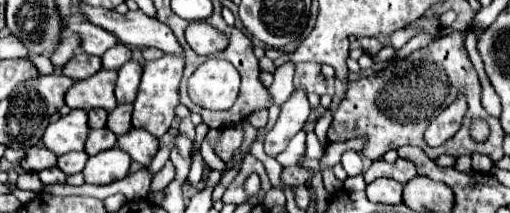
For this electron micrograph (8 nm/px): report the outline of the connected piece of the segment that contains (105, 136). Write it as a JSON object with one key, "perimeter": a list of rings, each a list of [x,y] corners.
{"perimeter":[[[107,128],[91,130],[89,136],[87,136],[87,142],[85,142],[85,152],[89,156],[95,156],[95,154],[99,154],[103,150],[113,148],[115,144],[117,144],[117,136],[111,130],[107,130]]]}

